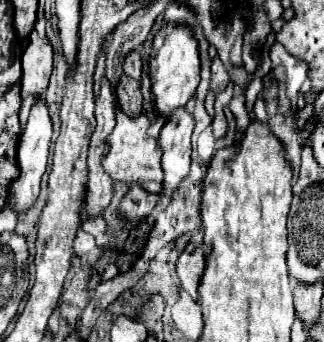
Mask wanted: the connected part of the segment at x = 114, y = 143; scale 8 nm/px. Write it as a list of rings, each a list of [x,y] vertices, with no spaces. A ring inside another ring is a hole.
[[[116,111],[116,127],[108,137],[108,153],[102,157],[104,171],[122,183],[142,183],[148,191],[158,193],[162,189],[162,167],[160,167],[160,151],[156,149],[156,141],[148,137],[150,121],[144,115],[128,117],[124,111]]]

